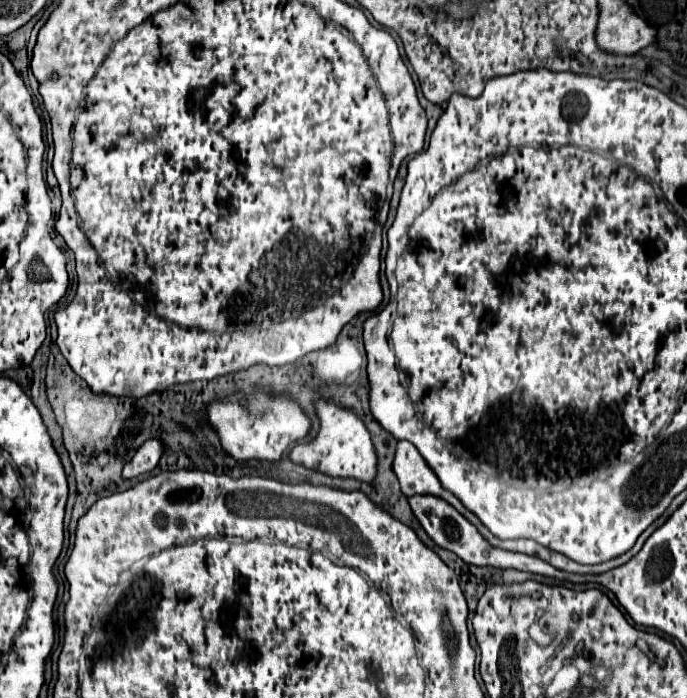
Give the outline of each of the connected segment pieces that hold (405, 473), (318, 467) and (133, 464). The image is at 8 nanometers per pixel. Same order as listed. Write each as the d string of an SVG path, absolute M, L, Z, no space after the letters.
M399 441L393 461L393 471L399 479L401 491L405 497L413 495L435 495L443 501L449 499L449 491L445 491L429 467L425 467L423 457L417 453L417 449L407 443Z
M319 401L317 411L321 419L321 429L319 429L317 439L303 443L303 445L295 445L295 449L289 455L291 461L301 463L309 469L327 473L331 477L355 477L361 481L373 479L377 457L375 457L369 431L365 429L365 423L361 423L361 419L351 415L351 411L339 409L337 405L329 401Z
M149 439L137 449L135 457L123 467L123 479L133 479L153 471L159 463L159 457L161 457L161 443L155 439Z

